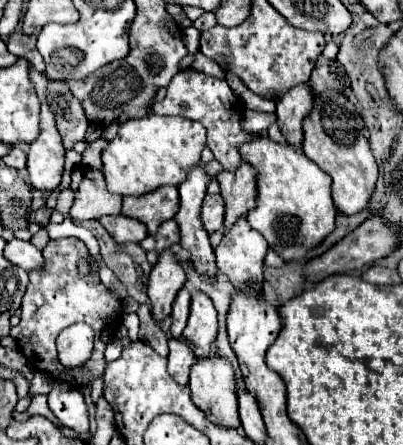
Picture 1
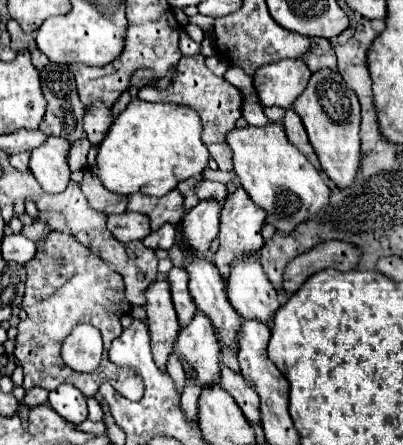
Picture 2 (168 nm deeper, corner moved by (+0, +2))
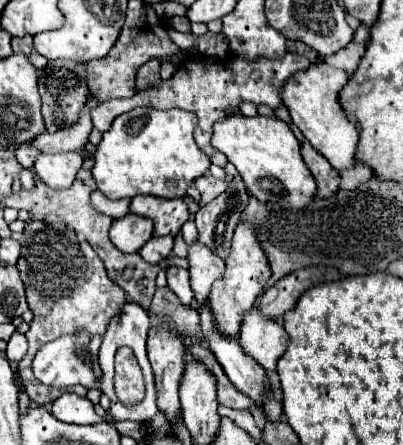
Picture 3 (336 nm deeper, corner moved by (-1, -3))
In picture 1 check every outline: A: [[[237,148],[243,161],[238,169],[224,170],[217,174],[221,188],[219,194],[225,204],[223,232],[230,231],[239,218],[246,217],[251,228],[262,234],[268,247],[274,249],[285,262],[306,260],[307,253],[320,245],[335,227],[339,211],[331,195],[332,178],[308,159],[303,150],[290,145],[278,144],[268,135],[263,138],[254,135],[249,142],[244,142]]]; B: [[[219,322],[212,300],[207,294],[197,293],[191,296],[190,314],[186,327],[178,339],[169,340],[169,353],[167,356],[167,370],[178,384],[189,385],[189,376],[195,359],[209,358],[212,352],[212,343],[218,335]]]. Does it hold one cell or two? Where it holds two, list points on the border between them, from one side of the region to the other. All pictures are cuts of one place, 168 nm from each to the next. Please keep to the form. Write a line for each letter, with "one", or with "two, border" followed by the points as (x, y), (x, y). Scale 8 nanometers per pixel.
A: two, border (243, 162), (247, 162), (254, 170), (256, 190), (255, 206), (246, 216)
B: two, border (177, 339), (184, 340), (190, 346), (195, 358)

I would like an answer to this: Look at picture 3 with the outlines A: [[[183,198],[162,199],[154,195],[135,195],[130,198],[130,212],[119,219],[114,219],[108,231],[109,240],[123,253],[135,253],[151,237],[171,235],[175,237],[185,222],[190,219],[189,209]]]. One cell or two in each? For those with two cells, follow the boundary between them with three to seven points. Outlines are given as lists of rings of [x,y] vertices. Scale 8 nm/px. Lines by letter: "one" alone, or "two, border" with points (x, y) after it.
A: two, border (130, 212), (145, 216), (153, 225), (154, 235)

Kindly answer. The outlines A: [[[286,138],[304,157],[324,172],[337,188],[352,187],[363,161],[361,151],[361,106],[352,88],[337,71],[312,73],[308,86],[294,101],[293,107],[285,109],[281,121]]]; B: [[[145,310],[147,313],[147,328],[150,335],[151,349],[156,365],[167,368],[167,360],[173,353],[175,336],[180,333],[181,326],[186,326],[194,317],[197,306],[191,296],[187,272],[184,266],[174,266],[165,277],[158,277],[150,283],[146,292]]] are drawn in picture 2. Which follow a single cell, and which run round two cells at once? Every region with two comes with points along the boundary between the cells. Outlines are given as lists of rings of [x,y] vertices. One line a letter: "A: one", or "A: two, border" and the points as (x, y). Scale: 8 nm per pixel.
A: two, border (293, 107), (304, 126), (309, 144), (316, 155), (321, 170)
B: two, border (166, 277), (169, 283), (173, 308), (180, 326)

